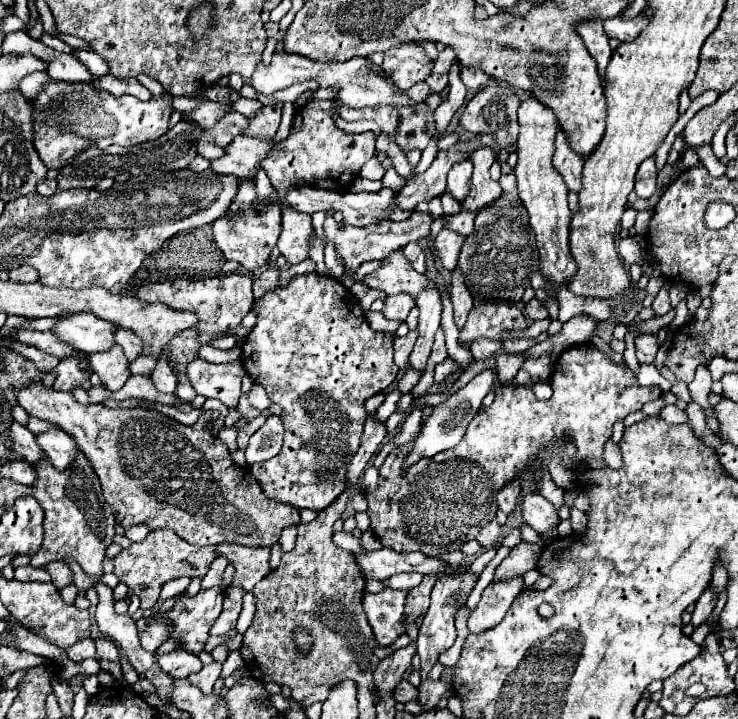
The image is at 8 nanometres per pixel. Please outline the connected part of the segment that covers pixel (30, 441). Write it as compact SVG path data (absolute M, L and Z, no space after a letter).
M14 422L14 426L10 428L10 438L12 438L12 452L24 458L26 462L38 464L42 458L46 458L36 444L36 436L26 426Z

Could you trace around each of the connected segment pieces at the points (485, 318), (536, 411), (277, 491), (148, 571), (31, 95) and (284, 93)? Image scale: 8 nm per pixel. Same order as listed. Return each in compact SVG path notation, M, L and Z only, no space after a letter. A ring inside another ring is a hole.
M480 304L468 314L464 328L460 328L460 346L470 346L476 338L484 336L490 340L500 340L504 332L524 330L526 318L520 308L508 304Z
M580 344L564 350L550 376L550 386L554 390L550 400L538 400L526 386L500 386L496 390L496 400L490 406L482 406L466 428L466 434L458 446L448 452L440 452L428 460L416 462L402 474L402 464L408 458L408 448L414 440L392 450L382 468L378 488L366 494L368 516L372 520L370 530L378 536L386 548L403 548L406 552L420 551L430 557L438 557L446 552L460 550L464 542L474 540L482 526L496 520L496 492L516 480L530 458L536 458L546 448L564 450L566 440L576 446L576 462L588 458L602 458L604 444L612 436L612 426L616 420L624 420L628 414L640 410L648 400L660 398L662 390L658 386L640 386L632 372L624 372L614 366L594 344Z
M316 272L298 274L286 286L256 298L252 312L256 312L258 322L242 344L240 362L250 378L266 390L268 398L282 406L286 434L280 454L260 466L250 466L250 472L270 500L292 504L294 508L322 510L346 488L346 466L358 450L366 422L364 400L384 392L398 376L392 360L392 336L374 332L368 326L358 298L340 280Z
M152 530L144 542L132 544L130 548L122 550L114 558L114 574L134 594L140 596L140 600L142 600L140 608L148 610L156 604L160 586L164 582L168 582L172 578L180 578L180 576L204 576L214 558L216 558L214 546L202 546L202 548L192 546L186 540L182 540L180 536L176 536L176 532L172 532L172 530Z
M47 71L34 72L21 80L19 90L25 98L34 99L41 92L43 86L52 80Z
M302 82L302 84L294 84L294 86L286 88L286 90L280 90L280 92L272 94L272 96L264 96L264 94L258 92L258 100L262 104L270 104L270 102L294 102L298 98L298 94L302 94L306 90L312 92L312 90L316 90L316 86L312 82L306 82L306 84Z

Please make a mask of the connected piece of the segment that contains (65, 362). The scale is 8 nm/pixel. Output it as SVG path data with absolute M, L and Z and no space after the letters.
M78 354L68 356L68 358L62 358L60 364L54 368L54 372L56 372L54 390L72 392L74 388L80 388L82 382L92 376L92 366L88 364L84 368L82 364L84 364L84 358L80 358Z

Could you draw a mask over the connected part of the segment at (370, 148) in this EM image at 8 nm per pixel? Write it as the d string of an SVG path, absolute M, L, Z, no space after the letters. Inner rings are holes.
M310 100L296 110L290 136L262 162L262 168L266 170L278 196L286 196L288 188L298 184L346 192L358 178L360 168L374 156L374 132L348 134L334 124L332 114L336 114L340 106L342 104L338 100Z

